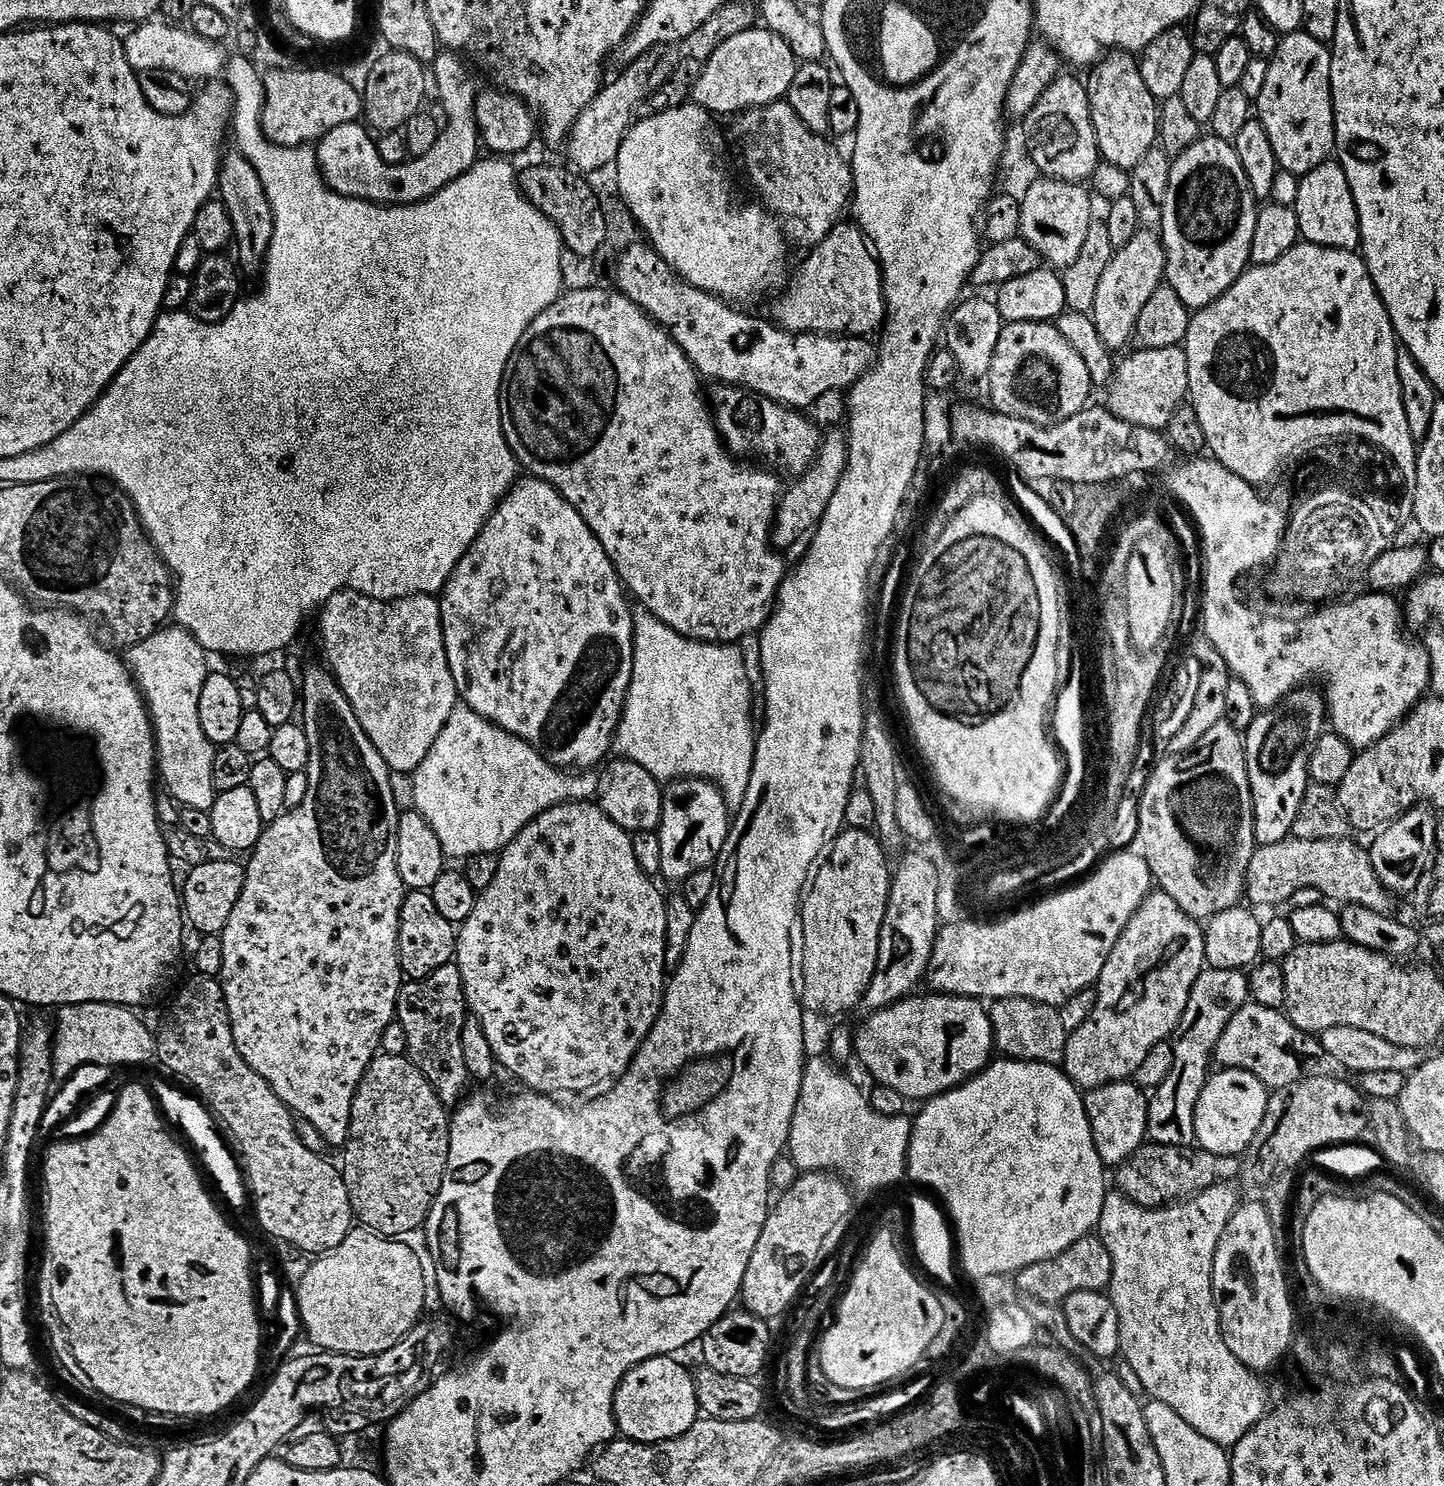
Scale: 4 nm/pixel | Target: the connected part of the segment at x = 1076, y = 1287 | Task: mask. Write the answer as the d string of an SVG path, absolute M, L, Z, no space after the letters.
M1089 1234L1074 1242L1070 1250L1058 1254L1052 1260L1026 1266L1015 1273L1014 1281L1019 1291L1032 1294L1042 1303L1059 1305L1070 1298L1070 1294L1104 1292L1112 1282L1112 1255L1099 1235Z

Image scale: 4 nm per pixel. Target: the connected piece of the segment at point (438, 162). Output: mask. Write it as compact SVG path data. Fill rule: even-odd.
M458 119L454 124L445 123L430 154L417 156L407 161L408 164L400 166L383 164L377 153L377 141L368 144L369 140L360 136L363 129L365 125L360 122L354 128L344 128L344 132L336 132L328 144L318 149L318 167L323 179L332 191L339 192L341 196L353 195L361 200L376 201L387 206L423 200L441 192L446 185L458 179L462 166L465 169L473 168L482 156L481 141L473 137L472 124L468 120ZM352 136L356 136L356 140L352 140Z

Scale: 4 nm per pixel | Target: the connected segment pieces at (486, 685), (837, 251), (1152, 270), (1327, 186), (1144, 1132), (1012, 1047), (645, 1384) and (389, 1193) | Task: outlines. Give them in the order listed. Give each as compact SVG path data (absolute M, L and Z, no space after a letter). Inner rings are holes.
M526 483L512 495L511 500L504 504L503 515L496 516L492 520L491 531L487 531L484 536L484 548L476 552L480 560L472 560L472 568L460 568L460 576L452 580L452 592L448 592L448 615L443 619L444 622L444 645L448 651L449 664L459 665L460 655L464 652L464 644L473 644L476 647L476 660L480 665L476 672L468 676L472 685L468 689L463 689L462 700L469 709L477 712L480 716L485 716L498 727L512 732L516 736L521 736L523 740L529 742L540 742L544 736L544 731L548 728L548 723L552 720L552 715L556 712L556 707L560 704L560 699L571 690L576 684L576 671L580 668L580 663L597 647L596 636L616 636L620 640L620 648L628 652L628 616L623 612L630 605L626 589L621 581L620 575L616 572L616 567L612 565L611 558L608 557L604 547L600 545L600 540L595 532L588 527L587 521L580 516L579 510L574 505L568 504L563 495L553 485Z
M837 222L819 237L816 249L804 260L800 273L792 280L788 293L770 308L770 316L780 316L788 328L817 328L825 334L839 336L871 337L871 332L881 327L886 320L884 302L884 274L880 261L870 247L868 237L856 222Z
M1155 231L1137 232L1123 245L1123 248L1124 265L1112 281L1109 279L1107 282L1100 283L1094 309L1098 334L1102 342L1112 350L1124 348L1128 343L1133 343L1138 318L1150 302L1150 298L1156 293L1156 289L1161 287L1164 276L1164 242Z
M1339 162L1323 164L1299 177L1294 207L1300 223L1300 235L1307 243L1323 248L1337 248L1340 252L1356 252L1361 247L1360 215L1350 190L1350 182Z
M1132 1082L1110 1084L1107 1088L1089 1091L1086 1096L1088 1117L1092 1119L1094 1146L1106 1166L1127 1164L1149 1139L1148 1112L1150 1100L1145 1089Z
M1021 996L995 1001L989 1016L997 1051L1007 1059L1025 1060L1028 1063L1059 1063L1063 1059L1069 1033L1056 1012L1055 1007L1038 1004Z
M655 1356L650 1358L646 1362L636 1365L636 1367L631 1368L629 1372L624 1375L624 1381L620 1384L620 1389L616 1392L616 1407L614 1409L616 1414L616 1427L618 1429L619 1435L626 1440L637 1440L639 1444L661 1444L664 1440L673 1440L679 1436L685 1437L688 1431L696 1424L698 1417L701 1415L701 1406L699 1404L699 1398L696 1396L696 1382L693 1373L687 1372L682 1365L679 1364L679 1359L673 1358L672 1356Z
M377 1054L372 1060L371 1066L366 1070L366 1074L362 1078L358 1089L358 1108L364 1112L368 1112L368 1125L364 1128L364 1144L368 1147L368 1153L364 1156L364 1169L360 1172L360 1185L355 1185L354 1200L358 1205L358 1216L364 1219L365 1229L371 1230L373 1233L387 1236L389 1238L407 1237L407 1232L412 1232L415 1228L423 1229L428 1219L428 1213L431 1212L433 1204L436 1203L440 1188L444 1185L446 1173L449 1171L448 1166L448 1145L450 1143L450 1116L444 1105L441 1104L436 1093L433 1092L430 1082L425 1076L416 1069L416 1065L412 1063L407 1055L401 1056L384 1056Z

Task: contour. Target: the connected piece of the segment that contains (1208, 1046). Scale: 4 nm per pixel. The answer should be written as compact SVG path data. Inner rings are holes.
M1206 968L1200 972L1183 1012L1183 1023L1189 1024L1189 1028L1173 1047L1172 1073L1169 1076L1173 1085L1188 1084L1194 1094L1205 1088L1210 1078L1208 1066L1213 1061L1217 1042L1224 1036L1225 1026L1232 1023L1234 1010L1243 1007L1250 997L1251 983L1243 971Z

